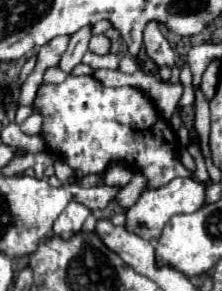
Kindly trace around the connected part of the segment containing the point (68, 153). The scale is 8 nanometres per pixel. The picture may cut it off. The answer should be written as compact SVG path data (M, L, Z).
M69 75L59 85L43 83L37 91L33 107L37 111L41 111L41 115L43 115L41 133L43 133L43 139L47 141L49 153L63 159L75 171L77 179L81 179L83 175L89 175L89 173L103 175L103 171L113 161L125 163L133 171L139 169L147 179L147 187L151 187L151 189L163 187L175 177L193 177L193 173L189 169L185 169L183 163L179 161L177 133L173 131L169 121L163 119L163 115L159 113L155 103L139 87L105 87L101 81L97 81L91 75L83 75L83 77Z

